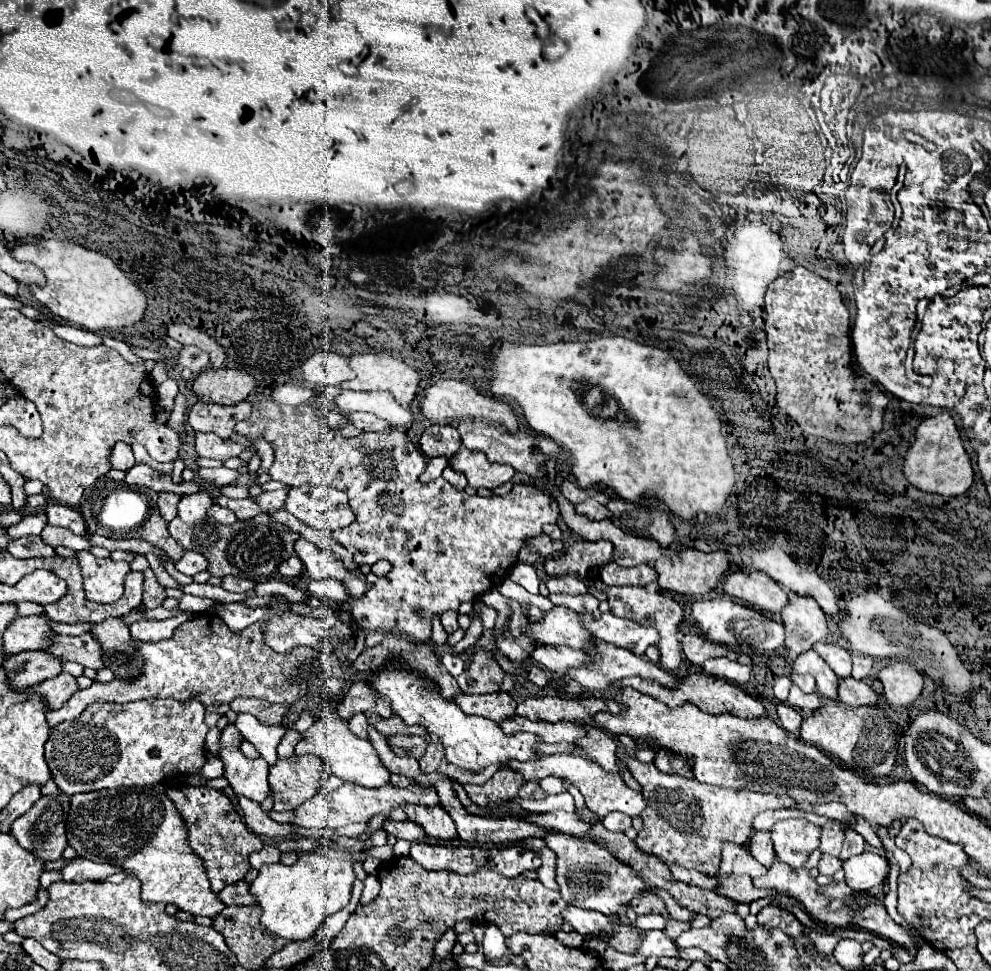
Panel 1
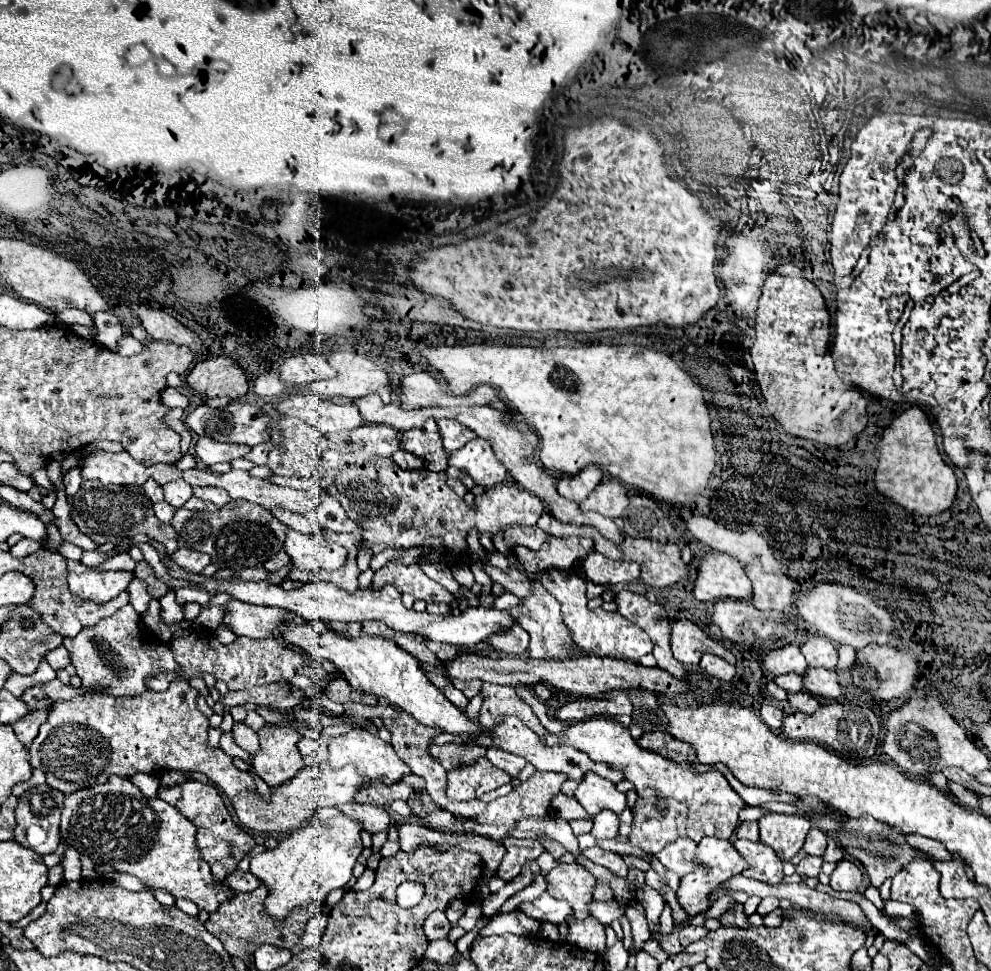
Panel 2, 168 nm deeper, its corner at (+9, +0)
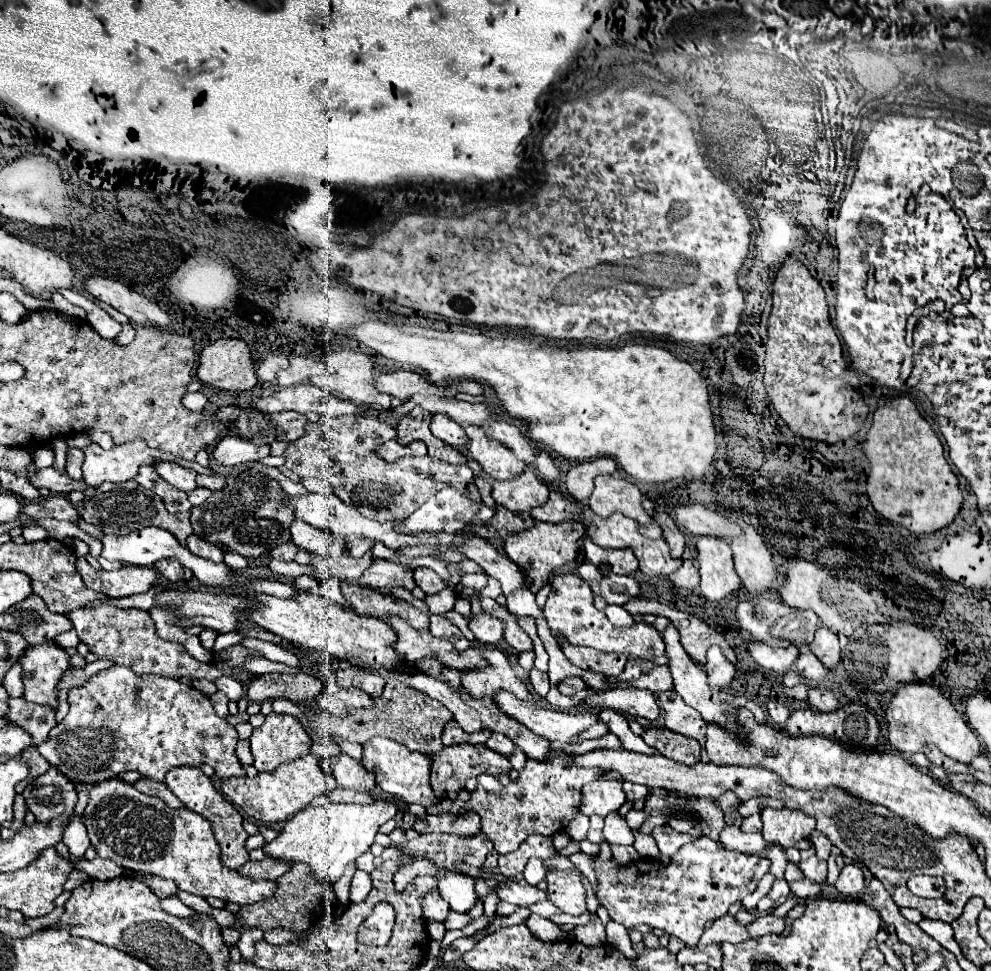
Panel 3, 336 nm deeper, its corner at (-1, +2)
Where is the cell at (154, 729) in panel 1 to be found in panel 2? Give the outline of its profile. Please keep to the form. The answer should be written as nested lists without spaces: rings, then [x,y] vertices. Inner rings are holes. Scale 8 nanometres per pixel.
[[[181,678],[173,680],[165,692],[145,690],[139,696],[111,696],[111,694],[83,694],[71,700],[57,700],[51,706],[47,722],[39,728],[37,738],[29,746],[31,766],[47,774],[47,784],[63,794],[73,794],[85,786],[103,784],[111,774],[133,776],[137,772],[153,774],[159,770],[197,770],[203,772],[229,798],[241,790],[253,790],[255,782],[249,772],[239,772],[231,764],[231,756],[221,748],[207,746],[209,720],[197,710],[197,690]]]

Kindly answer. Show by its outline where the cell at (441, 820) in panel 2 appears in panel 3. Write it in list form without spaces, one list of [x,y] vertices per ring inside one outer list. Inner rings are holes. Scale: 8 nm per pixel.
[[[553,752],[545,762],[527,760],[525,768],[519,774],[519,780],[505,786],[499,794],[489,794],[483,786],[477,786],[477,790],[471,794],[471,800],[467,802],[465,814],[479,814],[483,832],[493,842],[495,850],[499,854],[509,854],[517,850],[521,842],[525,842],[525,838],[529,838],[531,834],[551,836],[565,830],[569,820],[577,814],[579,792],[583,784],[595,780],[597,776],[599,772],[595,768],[581,768],[573,764],[567,754],[563,756],[563,752]]]

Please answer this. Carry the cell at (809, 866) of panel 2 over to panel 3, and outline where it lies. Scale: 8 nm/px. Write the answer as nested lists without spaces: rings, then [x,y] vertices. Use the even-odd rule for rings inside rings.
[[[811,856],[809,860],[801,860],[799,868],[809,880],[825,882],[825,876],[827,876],[827,862],[825,860],[819,860],[817,856]]]

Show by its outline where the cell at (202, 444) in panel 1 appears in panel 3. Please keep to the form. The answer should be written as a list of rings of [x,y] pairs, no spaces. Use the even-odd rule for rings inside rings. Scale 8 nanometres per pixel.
[[[225,436],[223,440],[217,442],[213,448],[213,458],[221,466],[237,466],[247,460],[261,460],[269,456],[269,446],[255,446],[251,442],[245,442],[241,438],[231,438]]]

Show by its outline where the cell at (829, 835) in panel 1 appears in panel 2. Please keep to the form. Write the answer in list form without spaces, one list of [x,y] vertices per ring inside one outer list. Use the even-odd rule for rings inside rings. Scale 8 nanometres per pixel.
[[[811,828],[809,834],[807,834],[807,840],[805,840],[805,852],[811,854],[811,856],[823,856],[825,848],[827,848],[827,836],[819,830],[819,828]]]

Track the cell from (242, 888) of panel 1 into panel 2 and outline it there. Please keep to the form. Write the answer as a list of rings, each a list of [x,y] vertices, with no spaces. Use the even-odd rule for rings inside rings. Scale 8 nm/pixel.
[[[241,870],[231,872],[223,882],[235,892],[249,892],[249,890],[255,890],[257,886],[261,886],[261,882],[251,872],[241,872]]]

